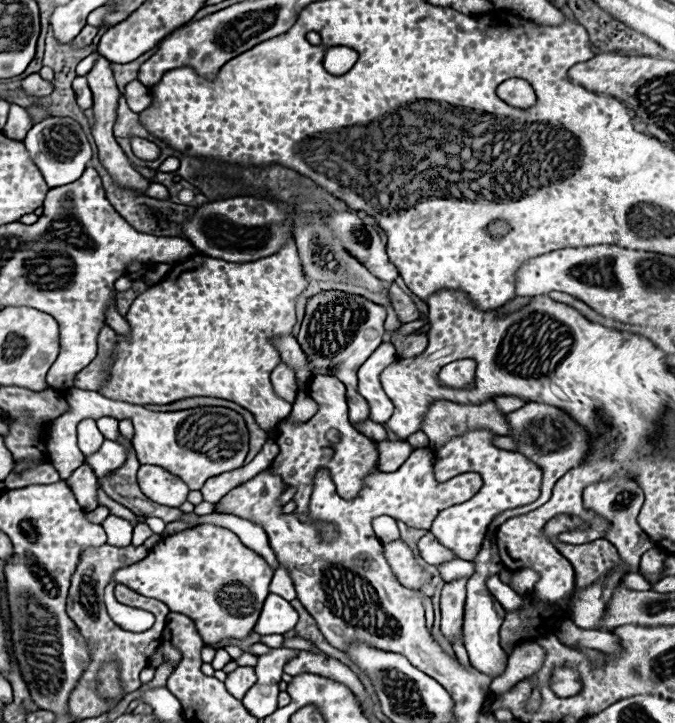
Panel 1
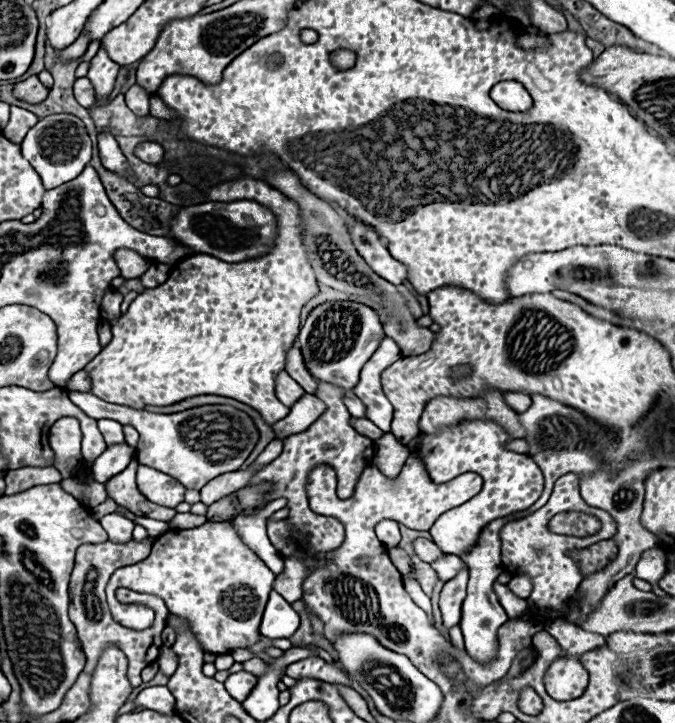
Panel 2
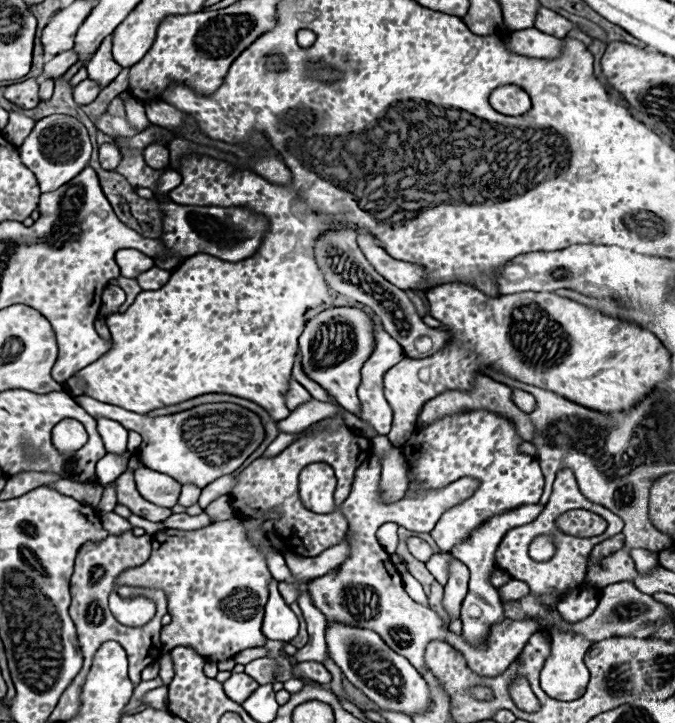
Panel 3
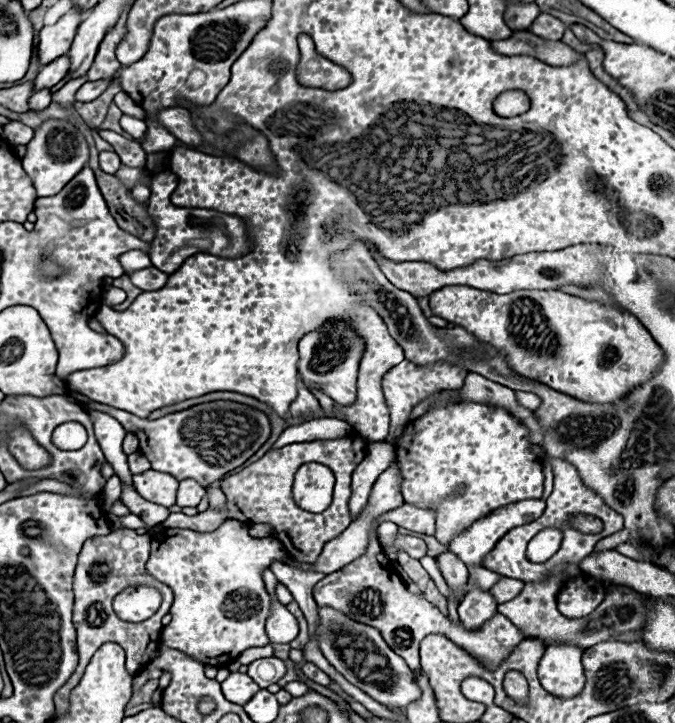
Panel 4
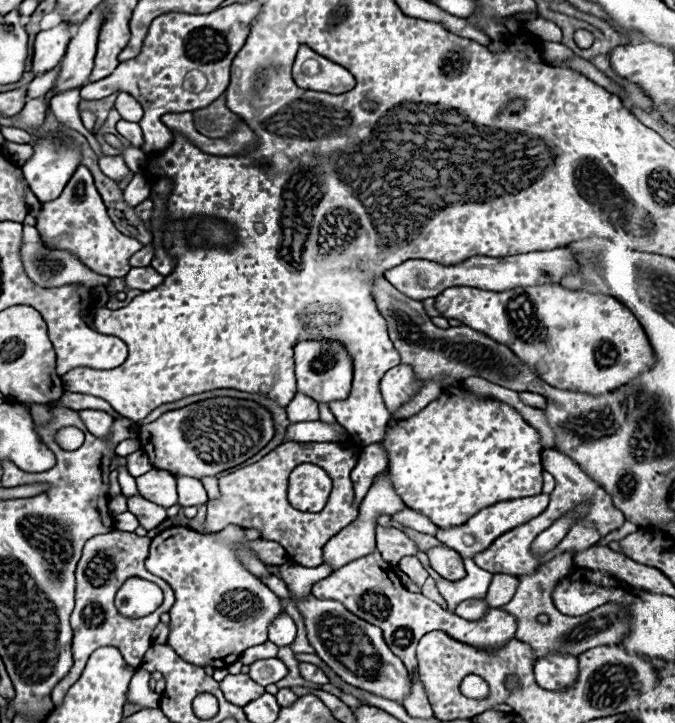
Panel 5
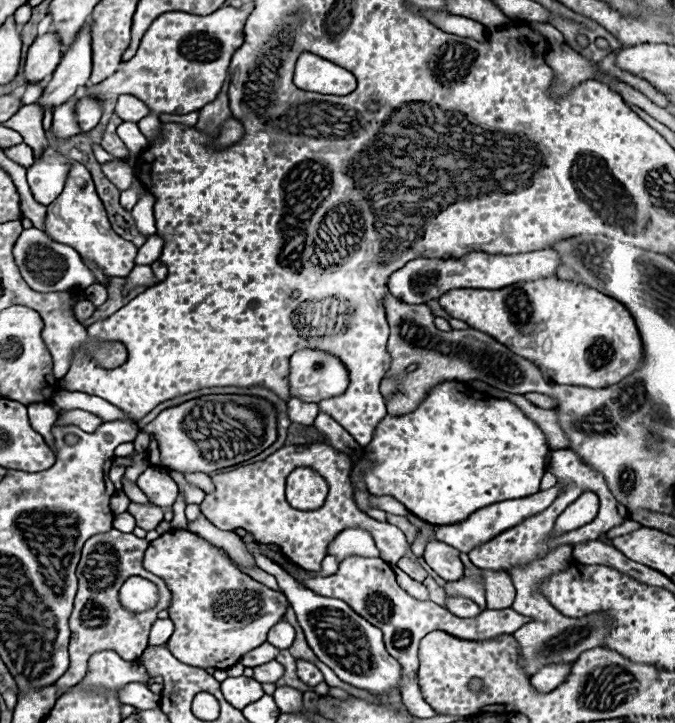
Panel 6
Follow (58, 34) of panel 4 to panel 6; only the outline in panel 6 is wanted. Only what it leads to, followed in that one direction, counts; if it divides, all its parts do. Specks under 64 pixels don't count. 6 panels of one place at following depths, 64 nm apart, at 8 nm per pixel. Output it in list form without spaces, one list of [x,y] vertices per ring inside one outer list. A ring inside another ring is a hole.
[[[48,32],[30,46],[24,62],[24,78],[28,84],[38,84],[48,80],[60,62],[60,40],[56,34]]]

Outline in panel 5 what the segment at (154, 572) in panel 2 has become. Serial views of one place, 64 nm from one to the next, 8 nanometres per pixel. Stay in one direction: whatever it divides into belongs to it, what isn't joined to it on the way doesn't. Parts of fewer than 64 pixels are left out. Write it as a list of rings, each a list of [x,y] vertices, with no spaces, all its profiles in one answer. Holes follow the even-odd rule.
[[[176,526],[160,532],[150,544],[146,568],[166,580],[176,594],[176,602],[170,608],[172,630],[168,636],[168,646],[174,648],[180,658],[196,666],[228,668],[244,650],[266,642],[270,622],[284,610],[282,600],[240,564],[232,550],[234,542],[242,542],[252,548],[266,564],[288,562],[286,550],[282,550],[278,542],[246,542],[244,528],[240,526],[226,526],[226,530],[220,530],[214,536],[204,536]],[[234,590],[248,590],[248,594],[226,594]]]

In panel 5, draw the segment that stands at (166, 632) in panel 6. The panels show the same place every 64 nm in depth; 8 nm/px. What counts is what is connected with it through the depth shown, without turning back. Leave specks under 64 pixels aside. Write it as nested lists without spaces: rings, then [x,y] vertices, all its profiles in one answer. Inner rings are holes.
[[[160,622],[152,634],[152,643],[166,644],[169,631],[169,623]]]

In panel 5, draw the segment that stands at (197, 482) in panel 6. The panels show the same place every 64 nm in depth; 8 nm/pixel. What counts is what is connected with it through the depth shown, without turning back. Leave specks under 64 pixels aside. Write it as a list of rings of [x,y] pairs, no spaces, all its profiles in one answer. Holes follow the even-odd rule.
[[[203,477],[203,478],[200,478],[200,482],[202,482],[202,486],[204,486],[209,500],[215,500],[220,497],[217,478]]]

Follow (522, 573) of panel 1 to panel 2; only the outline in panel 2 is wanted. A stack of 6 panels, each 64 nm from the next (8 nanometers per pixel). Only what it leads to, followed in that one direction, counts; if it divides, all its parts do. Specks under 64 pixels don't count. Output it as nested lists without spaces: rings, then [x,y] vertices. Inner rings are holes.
[[[513,576],[512,580],[508,582],[508,588],[510,588],[516,596],[520,596],[520,598],[528,598],[530,592],[532,592],[532,582],[530,582],[530,578],[526,578],[526,576]]]

